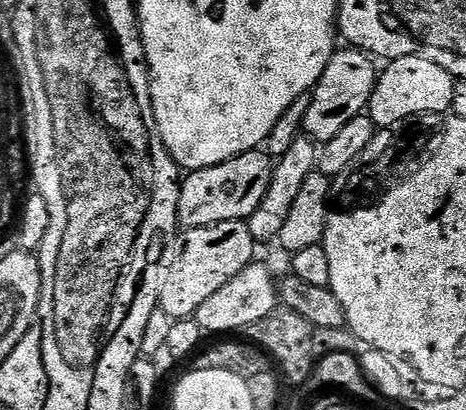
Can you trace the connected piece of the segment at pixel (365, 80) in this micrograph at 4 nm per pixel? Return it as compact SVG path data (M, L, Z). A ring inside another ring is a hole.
M357 49L335 50L320 81L310 92L310 104L308 113L304 113L302 129L307 139L313 139L315 144L321 145L332 141L352 117L363 114L369 108L370 98L374 87L378 84L379 68L374 68L375 60L367 55L365 51Z

